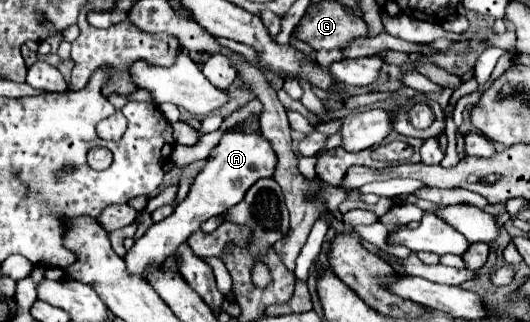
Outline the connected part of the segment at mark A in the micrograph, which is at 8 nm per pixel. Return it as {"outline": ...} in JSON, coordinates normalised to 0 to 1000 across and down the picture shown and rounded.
{"outline":[[[457,388],[434,394],[419,419],[415,444],[396,469],[396,488],[389,494],[389,512],[381,519],[381,531],[362,562],[351,618],[343,618],[340,630],[332,630],[328,637],[328,661],[321,674],[313,674],[302,693],[291,693],[242,773],[242,786],[234,792],[238,842],[245,842],[245,854],[268,854],[272,860],[275,835],[298,829],[298,811],[309,811],[313,798],[328,792],[336,780],[336,767],[362,724],[370,724],[389,680],[423,661],[430,649],[430,637],[453,630],[457,612],[460,612],[460,599],[487,556],[513,550],[517,525],[521,525],[521,506],[525,506],[525,488],[517,475],[509,438],[502,438],[487,407],[472,407],[468,413]]]}

